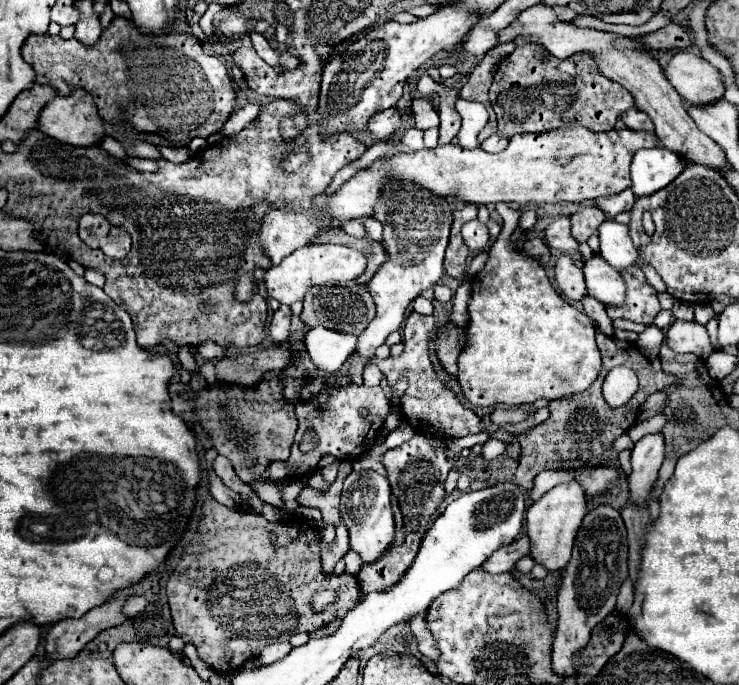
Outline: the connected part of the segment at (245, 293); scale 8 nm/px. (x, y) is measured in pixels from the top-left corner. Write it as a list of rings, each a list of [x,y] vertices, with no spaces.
[[[242,276],[240,280],[238,280],[238,284],[236,284],[236,296],[238,296],[238,300],[248,300],[250,298],[250,294],[252,294],[252,278],[248,280],[248,276]]]

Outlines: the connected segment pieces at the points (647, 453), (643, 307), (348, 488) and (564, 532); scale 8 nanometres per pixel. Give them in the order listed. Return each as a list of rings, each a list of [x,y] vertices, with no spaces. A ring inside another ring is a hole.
[[[662,432],[648,434],[634,444],[632,474],[628,476],[632,500],[644,500],[648,496],[648,488],[652,488],[654,480],[658,478],[664,454],[666,454],[666,444]]]
[[[640,266],[628,268],[622,272],[622,278],[626,282],[626,306],[616,308],[608,306],[608,316],[610,318],[628,318],[640,324],[650,326],[656,318],[656,314],[662,310],[660,302],[656,300],[656,290],[646,282],[644,272]]]
[[[374,470],[352,472],[344,480],[340,516],[346,520],[350,532],[350,548],[362,556],[362,562],[378,560],[394,540],[394,516],[390,510],[388,478]]]
[[[578,480],[564,482],[564,484],[554,486],[552,490],[548,490],[526,512],[526,530],[528,530],[530,544],[532,544],[530,556],[536,562],[544,564],[550,572],[564,568],[570,560],[574,536],[580,528],[584,514],[586,514],[586,492]]]

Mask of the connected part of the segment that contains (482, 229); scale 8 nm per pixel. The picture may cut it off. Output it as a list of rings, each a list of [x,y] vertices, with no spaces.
[[[472,220],[468,224],[462,226],[462,238],[466,242],[466,246],[472,250],[472,252],[482,252],[488,248],[488,240],[490,240],[490,234],[488,234],[488,226],[478,222],[478,220]]]

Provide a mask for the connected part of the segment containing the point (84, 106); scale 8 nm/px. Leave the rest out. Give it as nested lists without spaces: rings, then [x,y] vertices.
[[[76,88],[70,96],[54,96],[44,110],[40,112],[38,118],[38,130],[44,132],[50,138],[56,138],[58,142],[68,142],[72,146],[88,146],[88,144],[96,144],[102,140],[104,136],[104,128],[102,128],[102,120],[98,116],[96,104],[90,96],[90,92]]]

